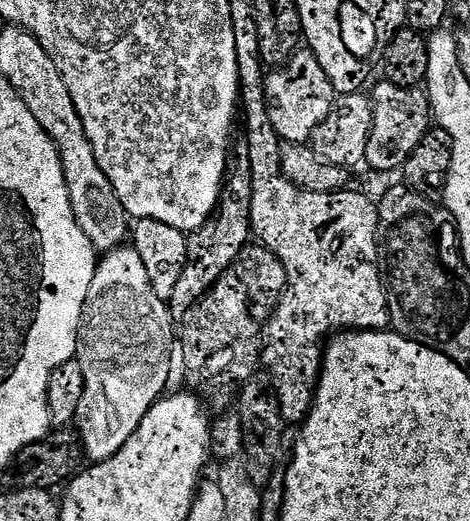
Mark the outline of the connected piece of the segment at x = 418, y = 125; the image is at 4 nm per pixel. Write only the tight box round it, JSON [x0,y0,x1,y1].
[366,83,432,173]

